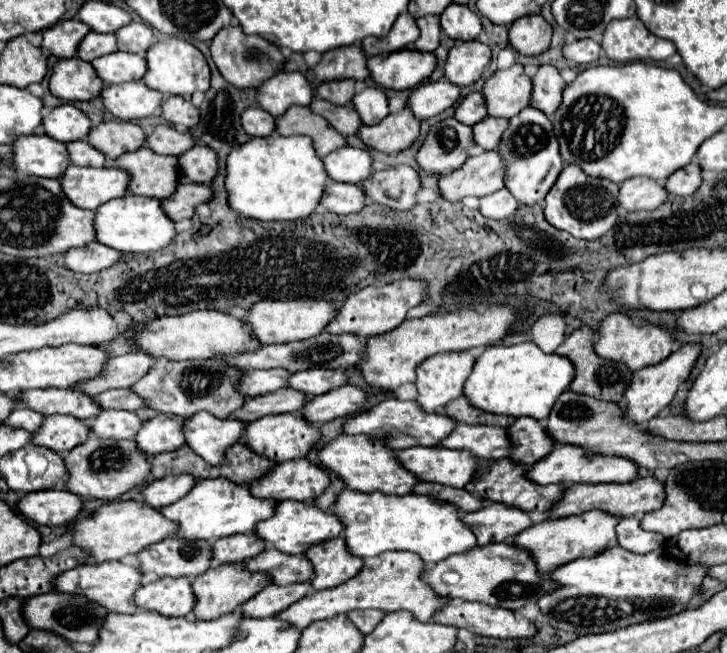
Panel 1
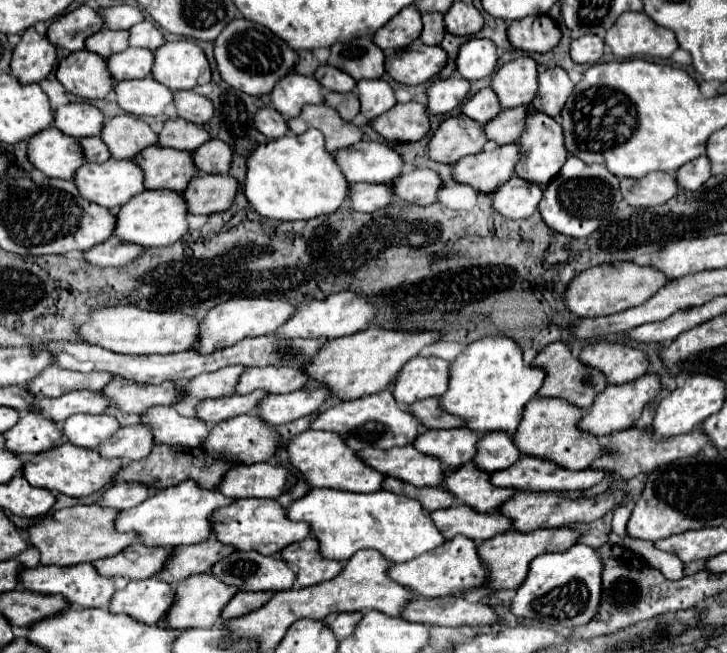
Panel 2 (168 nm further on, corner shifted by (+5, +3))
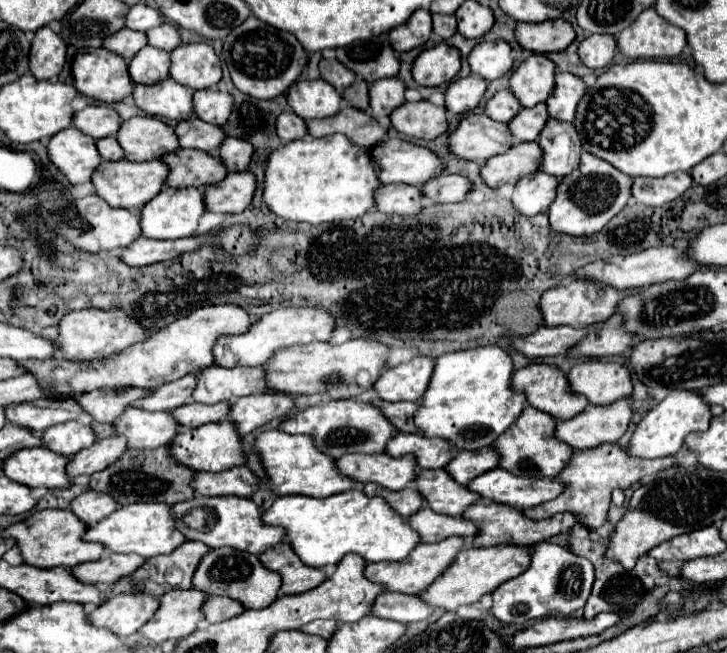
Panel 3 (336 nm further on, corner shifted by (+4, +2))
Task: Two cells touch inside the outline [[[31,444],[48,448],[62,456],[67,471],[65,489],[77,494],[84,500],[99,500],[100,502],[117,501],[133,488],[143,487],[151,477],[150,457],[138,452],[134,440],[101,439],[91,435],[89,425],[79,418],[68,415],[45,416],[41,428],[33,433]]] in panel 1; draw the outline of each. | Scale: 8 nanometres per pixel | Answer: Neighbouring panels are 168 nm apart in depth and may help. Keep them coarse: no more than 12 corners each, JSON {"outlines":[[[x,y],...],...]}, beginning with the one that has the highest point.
{"outlines":[[[68,415],[45,416],[31,444],[58,455],[89,439],[89,425]],[[101,439],[63,453],[65,489],[117,501],[151,477],[134,440]]]}

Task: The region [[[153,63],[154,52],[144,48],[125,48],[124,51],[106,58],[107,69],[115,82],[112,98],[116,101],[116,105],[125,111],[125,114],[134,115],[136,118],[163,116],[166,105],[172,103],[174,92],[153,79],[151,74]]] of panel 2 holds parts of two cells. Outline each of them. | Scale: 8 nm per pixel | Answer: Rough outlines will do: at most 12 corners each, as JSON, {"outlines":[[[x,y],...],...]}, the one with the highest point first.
{"outlines":[[[125,48],[106,58],[115,83],[152,76],[154,52]],[[153,79],[118,81],[112,98],[136,118],[164,115],[174,92]]]}

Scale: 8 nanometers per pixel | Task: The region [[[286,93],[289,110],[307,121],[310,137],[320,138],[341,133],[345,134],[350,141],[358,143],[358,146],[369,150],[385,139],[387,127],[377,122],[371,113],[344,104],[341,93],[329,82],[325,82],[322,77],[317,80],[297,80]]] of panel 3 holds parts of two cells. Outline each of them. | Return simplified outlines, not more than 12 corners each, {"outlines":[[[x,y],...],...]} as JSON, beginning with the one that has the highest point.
{"outlines":[[[322,77],[297,80],[289,110],[306,121],[333,117],[341,93]],[[342,104],[333,117],[307,121],[314,138],[345,134],[367,149],[387,127],[371,113]]]}

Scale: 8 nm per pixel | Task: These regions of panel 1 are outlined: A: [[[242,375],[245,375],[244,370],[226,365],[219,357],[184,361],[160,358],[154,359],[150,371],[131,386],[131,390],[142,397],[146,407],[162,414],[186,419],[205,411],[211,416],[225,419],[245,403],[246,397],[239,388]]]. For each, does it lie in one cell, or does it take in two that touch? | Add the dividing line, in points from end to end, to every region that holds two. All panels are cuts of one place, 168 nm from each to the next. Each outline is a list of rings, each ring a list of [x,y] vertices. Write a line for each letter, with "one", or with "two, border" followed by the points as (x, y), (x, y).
A: one

